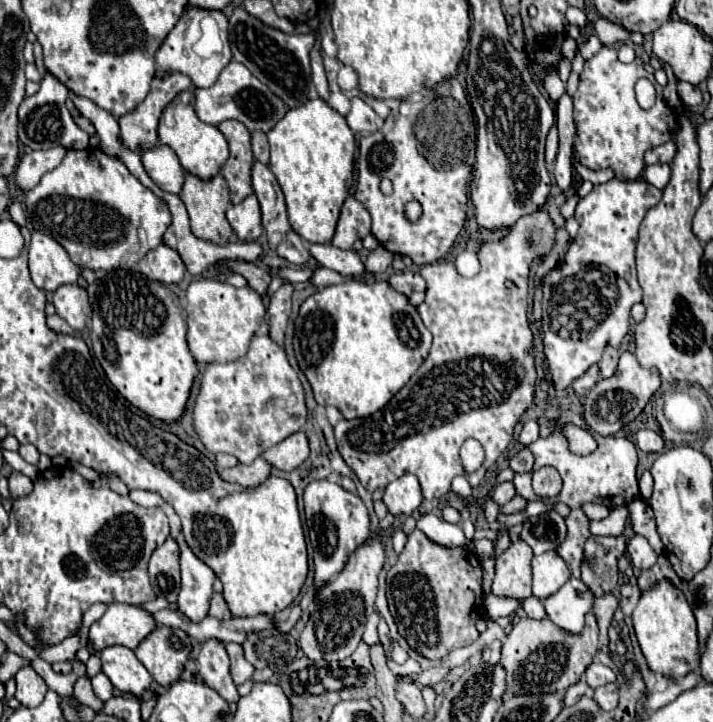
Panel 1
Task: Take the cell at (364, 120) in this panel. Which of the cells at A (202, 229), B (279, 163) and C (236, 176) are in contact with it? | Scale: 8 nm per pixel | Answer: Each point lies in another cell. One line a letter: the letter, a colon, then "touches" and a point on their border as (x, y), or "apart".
A: apart
B: touches (349, 126)
C: apart

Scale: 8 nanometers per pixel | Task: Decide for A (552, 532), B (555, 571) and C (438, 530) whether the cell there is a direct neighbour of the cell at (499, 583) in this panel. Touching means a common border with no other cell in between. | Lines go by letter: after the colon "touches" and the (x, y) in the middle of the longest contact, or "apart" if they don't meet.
A: touches (527, 544)
B: touches (532, 575)
C: apart

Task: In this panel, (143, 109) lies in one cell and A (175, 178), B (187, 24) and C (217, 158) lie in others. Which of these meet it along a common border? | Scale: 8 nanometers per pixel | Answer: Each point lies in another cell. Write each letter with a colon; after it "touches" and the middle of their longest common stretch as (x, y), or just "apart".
A: touches (147, 147)
B: touches (179, 72)
C: touches (165, 107)

